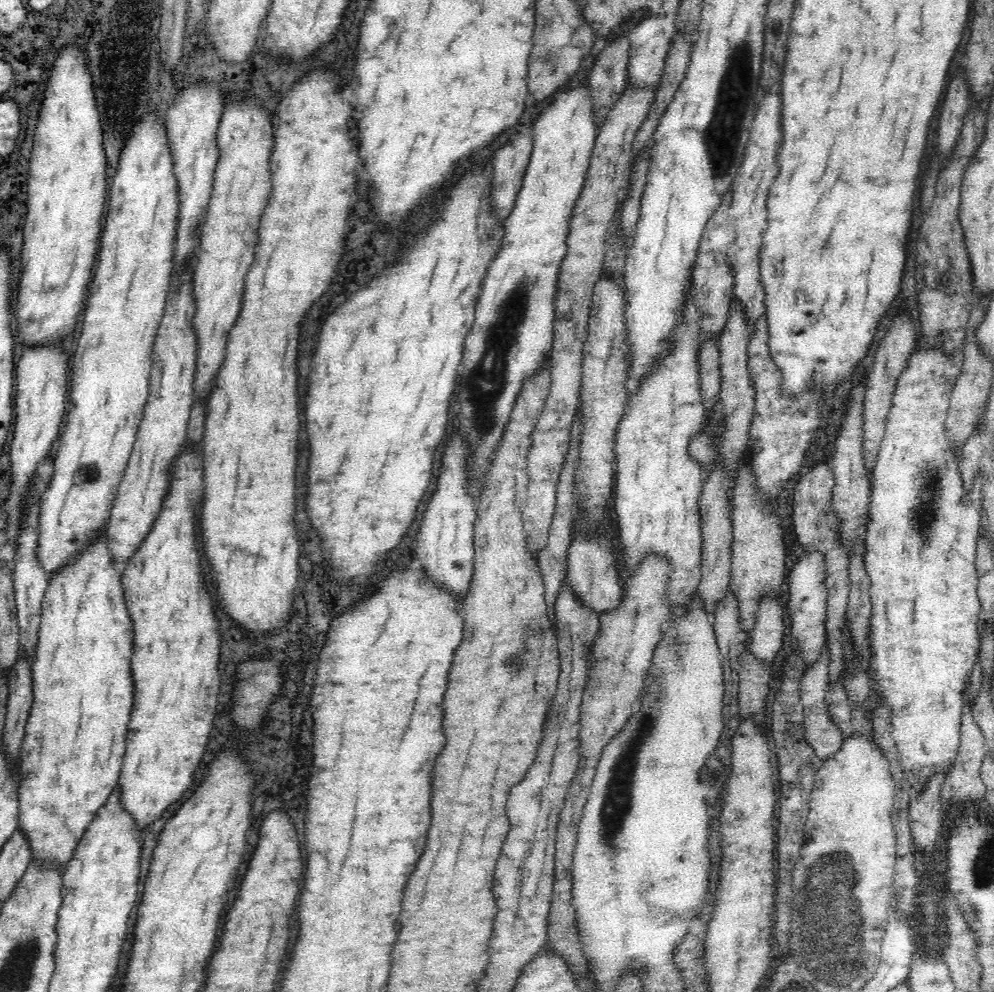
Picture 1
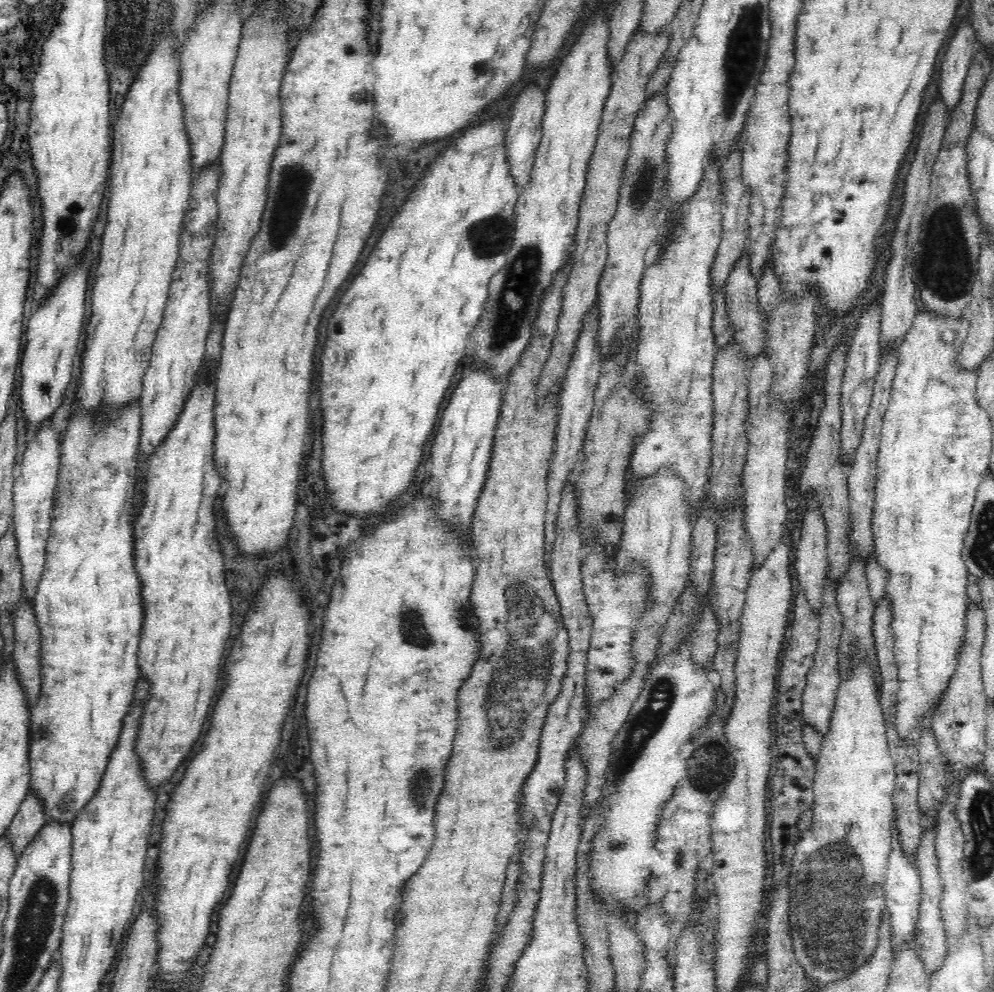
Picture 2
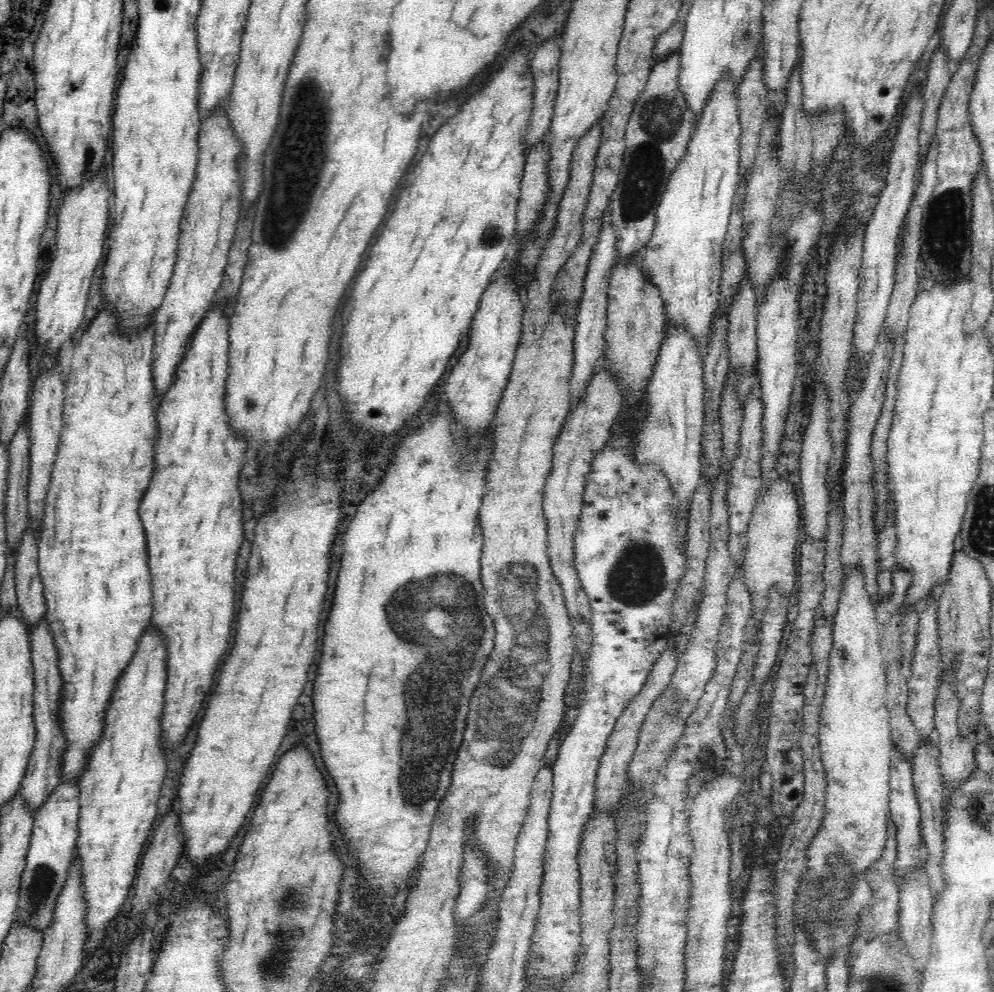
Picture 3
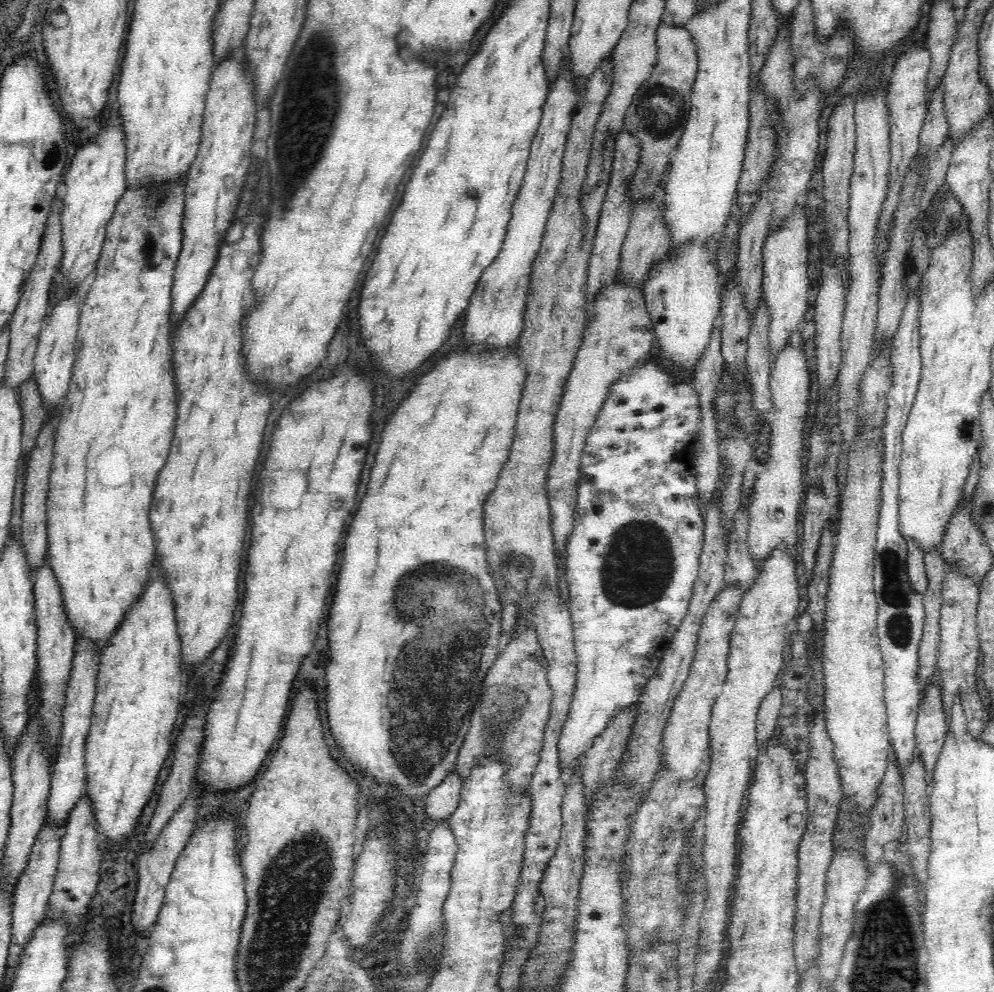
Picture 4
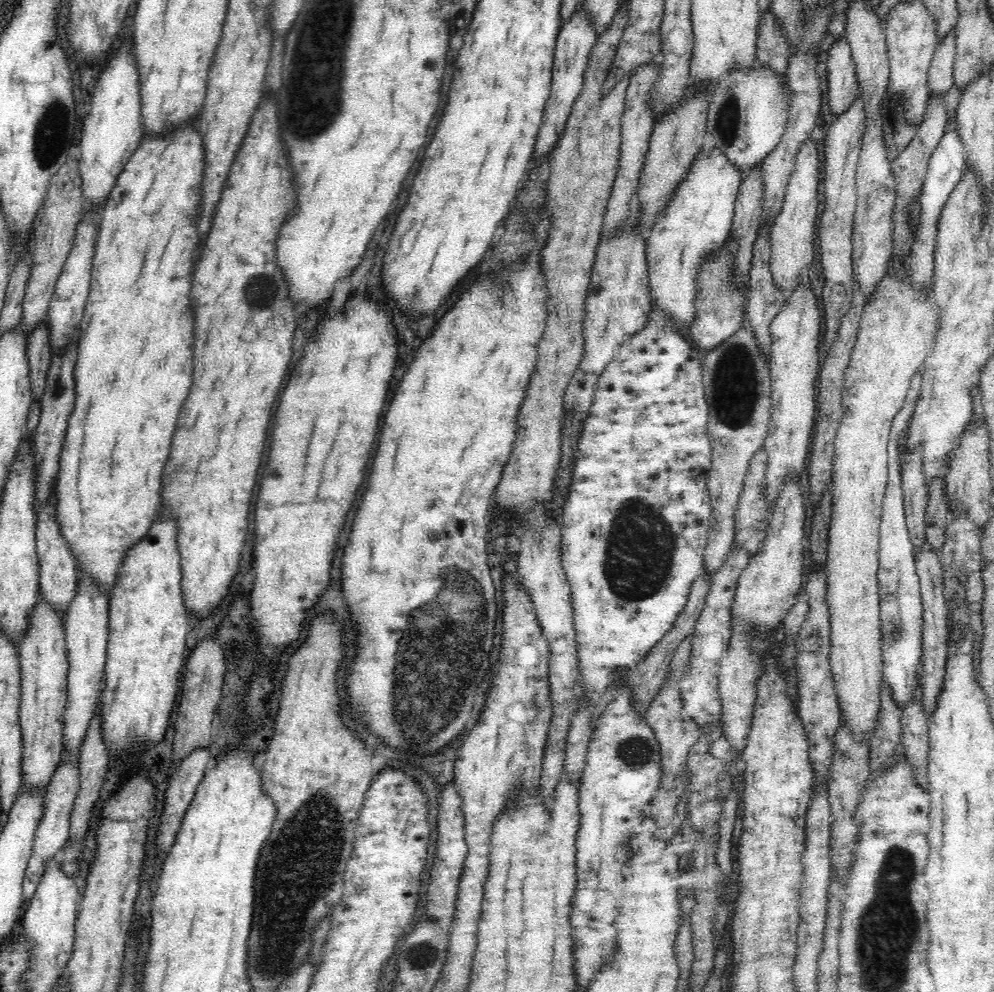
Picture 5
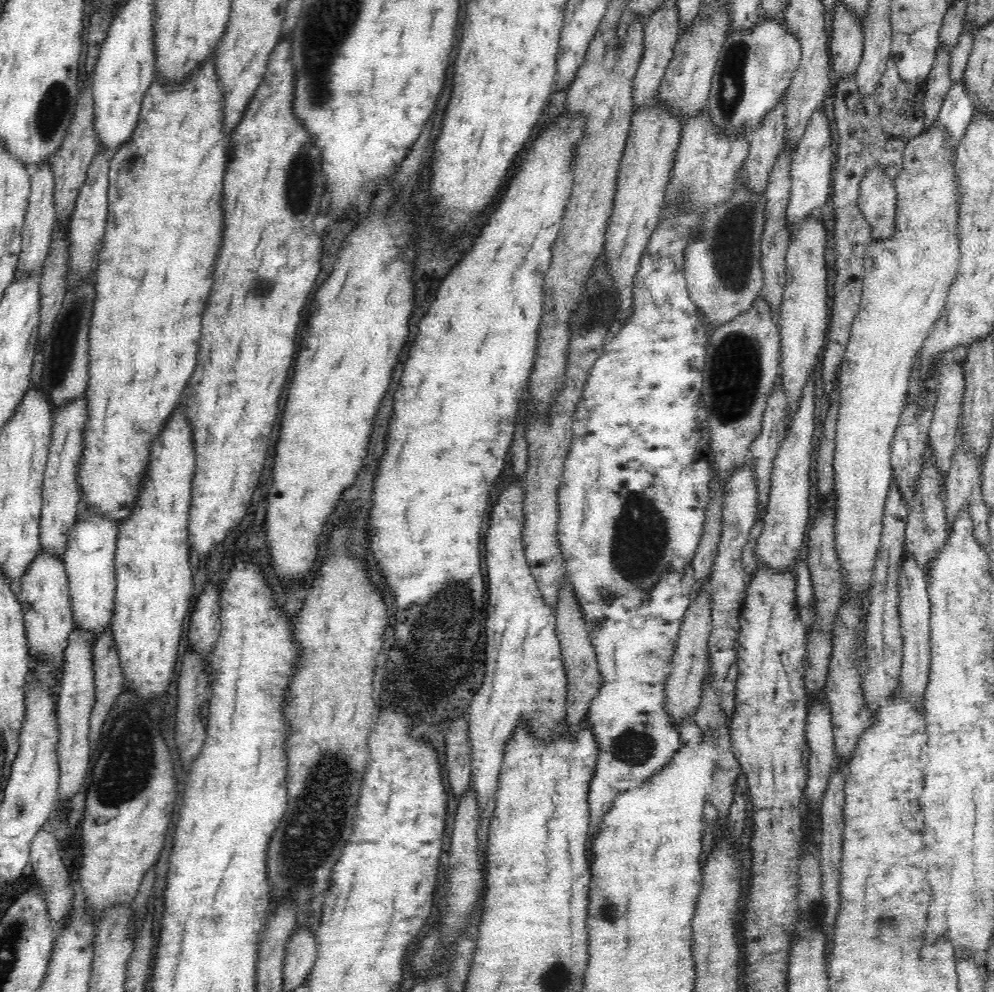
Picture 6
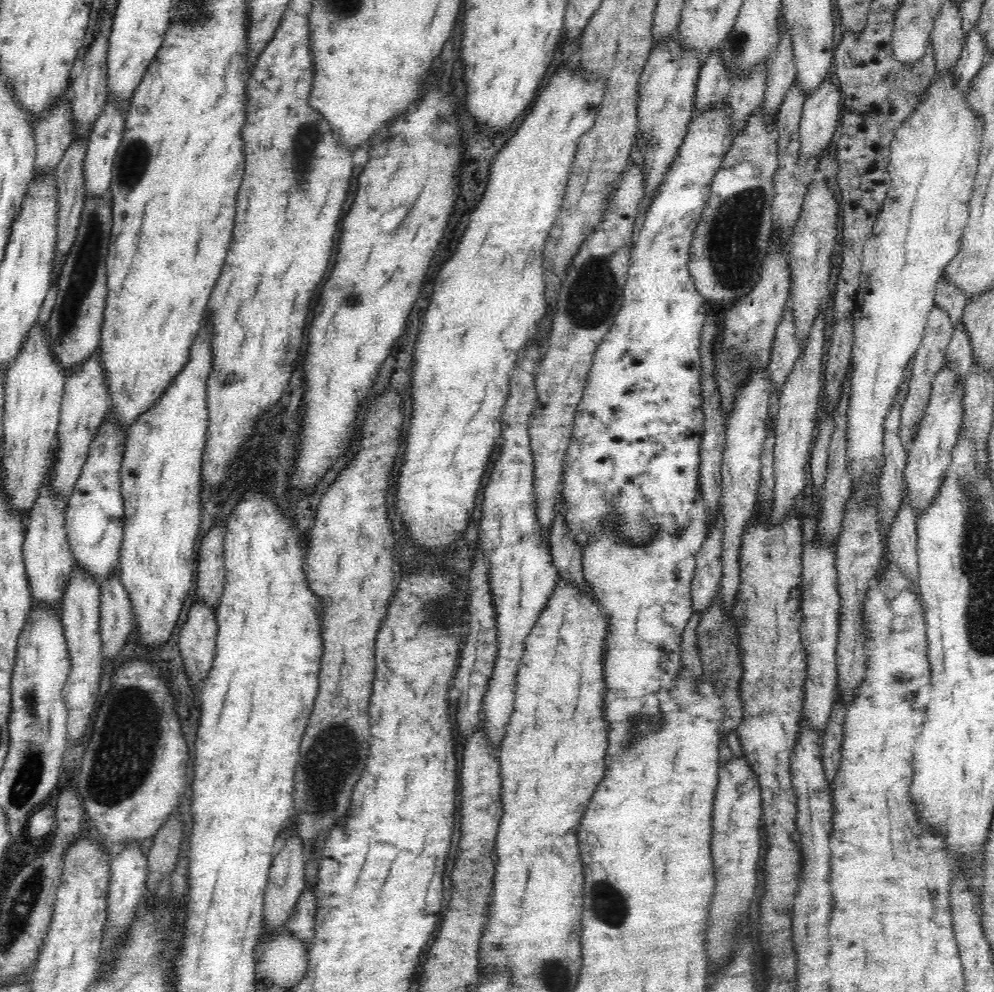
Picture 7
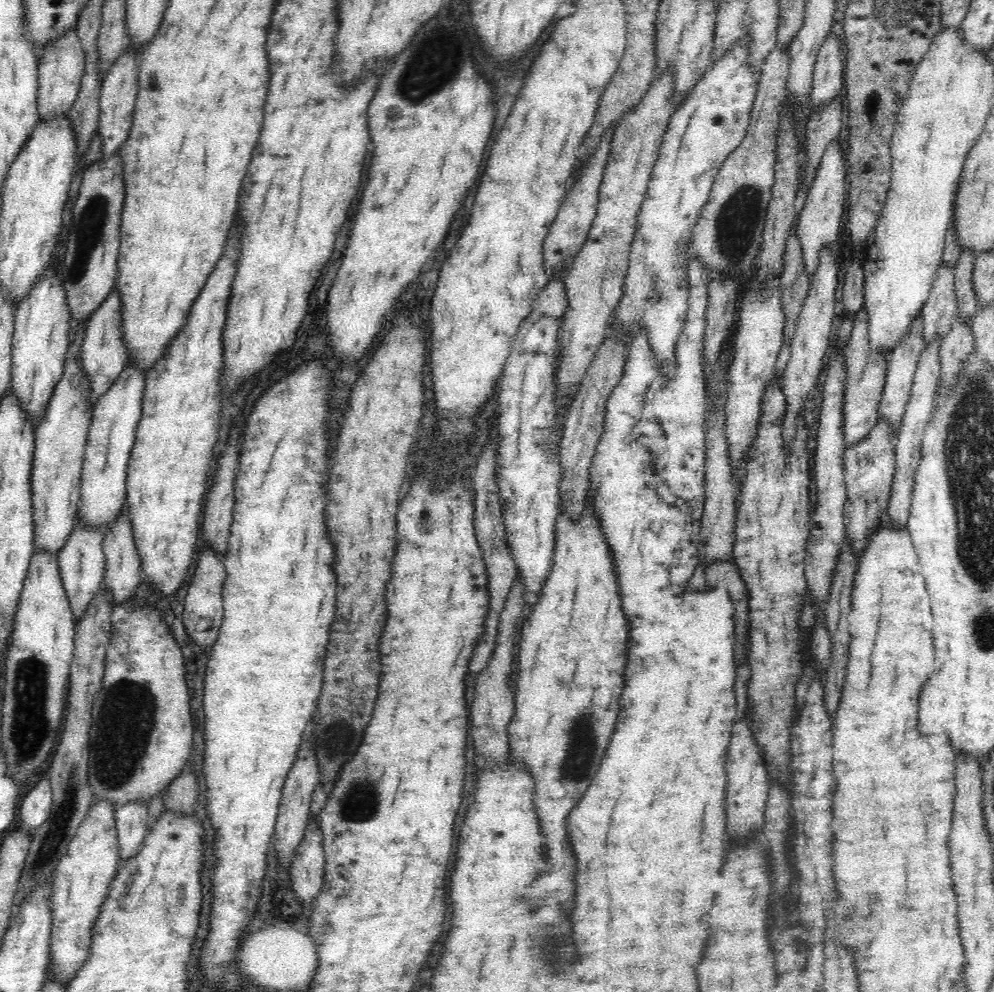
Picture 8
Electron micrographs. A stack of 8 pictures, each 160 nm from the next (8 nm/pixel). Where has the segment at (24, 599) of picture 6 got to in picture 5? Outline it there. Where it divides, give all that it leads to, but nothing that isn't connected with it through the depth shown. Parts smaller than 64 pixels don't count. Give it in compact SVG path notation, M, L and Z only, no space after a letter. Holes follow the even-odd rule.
M38 596L30 632L18 648L21 670L20 728L21 790L23 794L44 794L61 762L62 720L65 716L68 687L68 655L65 648L64 622Z

